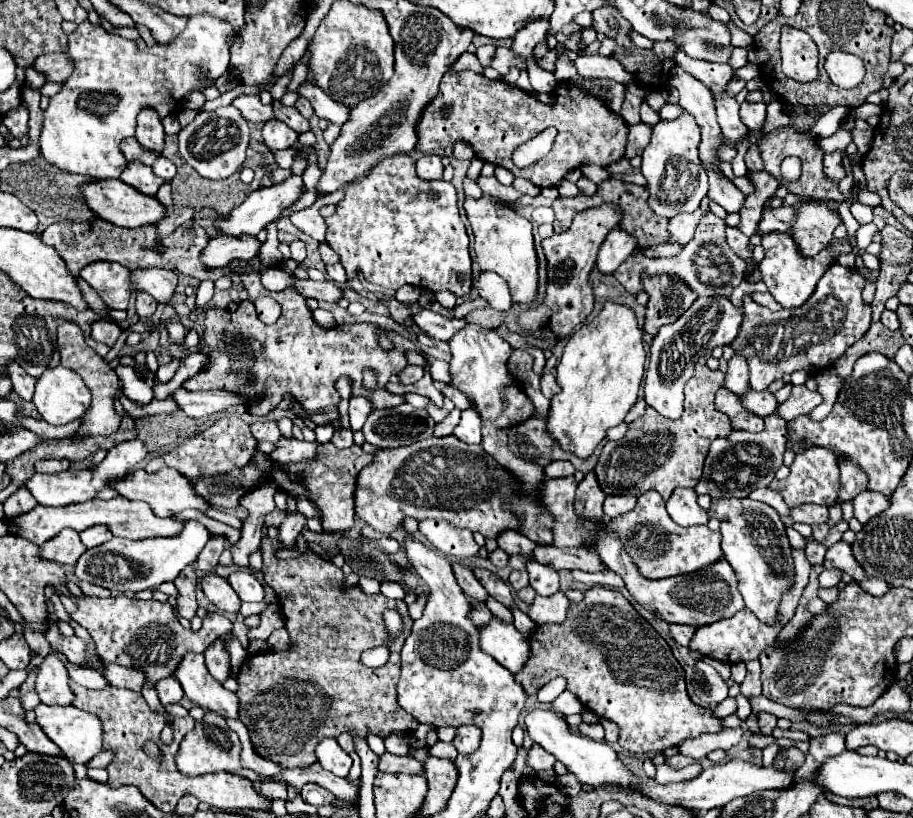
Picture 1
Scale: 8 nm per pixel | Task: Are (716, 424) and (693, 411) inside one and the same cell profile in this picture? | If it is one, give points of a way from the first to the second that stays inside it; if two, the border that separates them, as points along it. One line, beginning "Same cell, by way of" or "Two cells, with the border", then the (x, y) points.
Same cell, by way of (703, 421)

